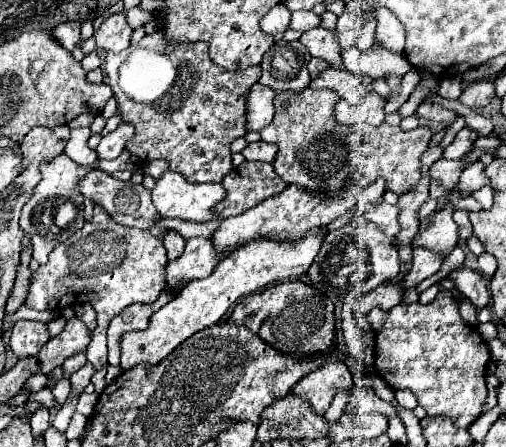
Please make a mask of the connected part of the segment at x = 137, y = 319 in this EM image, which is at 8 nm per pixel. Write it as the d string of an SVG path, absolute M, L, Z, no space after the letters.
M161 291L161 295L157 297L157 301L149 303L149 305L129 305L125 307L119 315L115 315L109 321L107 327L107 349L109 349L109 365L119 365L119 341L125 333L129 331L137 331L137 329L145 329L149 315L157 309L161 309L169 299L173 299L173 295L169 295L169 291Z

